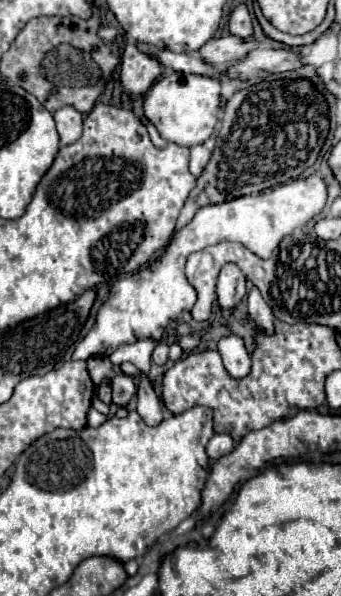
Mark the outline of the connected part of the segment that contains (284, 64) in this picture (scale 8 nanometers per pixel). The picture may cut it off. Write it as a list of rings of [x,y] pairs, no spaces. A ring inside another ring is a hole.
[[[258,48],[246,56],[246,60],[232,64],[224,72],[238,76],[240,80],[260,80],[270,74],[282,74],[302,68],[302,54],[298,50],[264,50]]]

